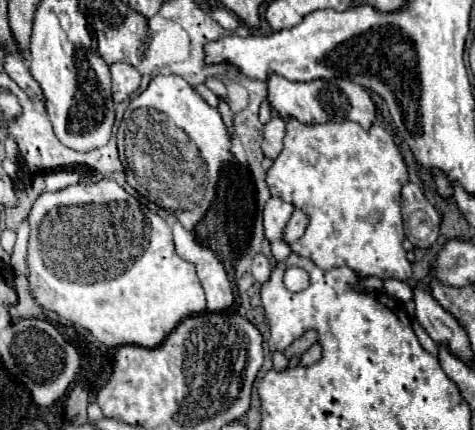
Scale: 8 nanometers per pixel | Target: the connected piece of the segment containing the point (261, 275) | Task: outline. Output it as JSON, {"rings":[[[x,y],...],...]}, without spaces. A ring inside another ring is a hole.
{"rings":[[[256,254],[254,262],[252,262],[252,274],[254,274],[254,278],[262,284],[262,282],[266,282],[270,278],[270,272],[272,272],[272,266],[270,266],[268,258],[264,254]]]}

